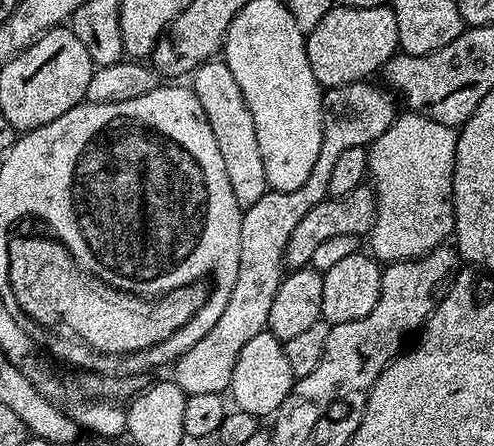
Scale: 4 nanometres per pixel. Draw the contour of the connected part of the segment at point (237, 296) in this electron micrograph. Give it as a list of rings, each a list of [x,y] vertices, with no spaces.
[[[357,80],[323,91],[320,158],[316,158],[316,166],[312,166],[308,182],[304,182],[300,190],[291,192],[267,190],[260,202],[243,211],[240,266],[236,270],[236,286],[232,286],[232,294],[228,297],[224,312],[216,319],[216,326],[205,329],[203,336],[191,348],[187,347],[172,364],[174,384],[180,386],[180,390],[187,396],[225,393],[229,389],[232,370],[236,370],[236,358],[240,358],[240,350],[244,350],[245,344],[256,338],[256,334],[267,331],[268,310],[272,310],[272,298],[276,298],[276,290],[284,275],[288,238],[292,236],[292,230],[296,230],[300,218],[304,218],[304,214],[308,214],[312,206],[327,199],[328,177],[332,174],[336,158],[340,158],[344,150],[366,148],[373,144],[380,138],[380,134],[384,134],[384,130],[388,130],[388,126],[392,126],[396,119],[395,97],[385,87],[377,88],[370,83],[374,82]]]

